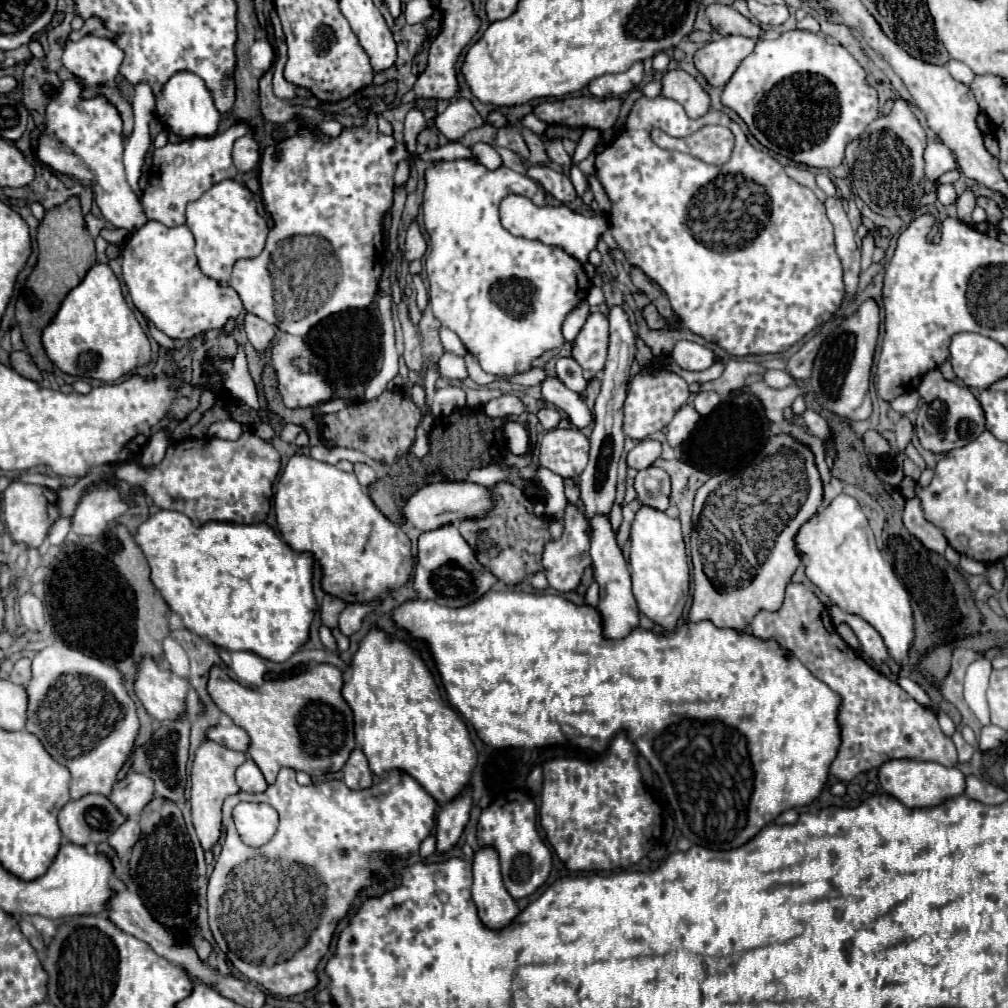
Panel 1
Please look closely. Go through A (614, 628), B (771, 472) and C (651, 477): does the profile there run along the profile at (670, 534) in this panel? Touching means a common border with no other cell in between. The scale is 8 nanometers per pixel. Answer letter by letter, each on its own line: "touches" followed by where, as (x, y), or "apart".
A: touches (631, 582)
B: touches (690, 576)
C: touches (654, 507)

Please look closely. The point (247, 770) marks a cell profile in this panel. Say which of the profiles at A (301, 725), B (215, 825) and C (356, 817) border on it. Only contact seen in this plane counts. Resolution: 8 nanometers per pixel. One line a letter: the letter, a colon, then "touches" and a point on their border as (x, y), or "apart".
A: touches (258, 769)
B: touches (235, 772)
C: touches (254, 793)

